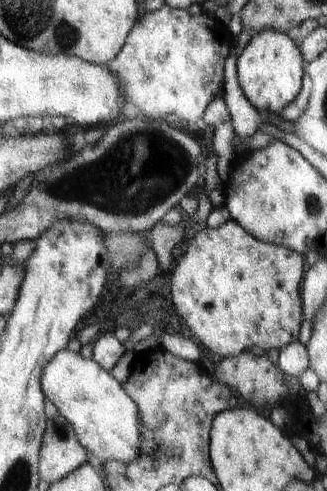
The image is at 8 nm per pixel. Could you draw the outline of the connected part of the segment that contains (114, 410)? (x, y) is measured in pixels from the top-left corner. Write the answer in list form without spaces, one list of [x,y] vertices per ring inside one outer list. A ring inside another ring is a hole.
[[[62,350],[52,358],[42,372],[44,395],[76,430],[78,440],[100,465],[102,462],[130,464],[141,457],[141,438],[144,436],[142,414],[138,404],[110,372],[93,359]]]

